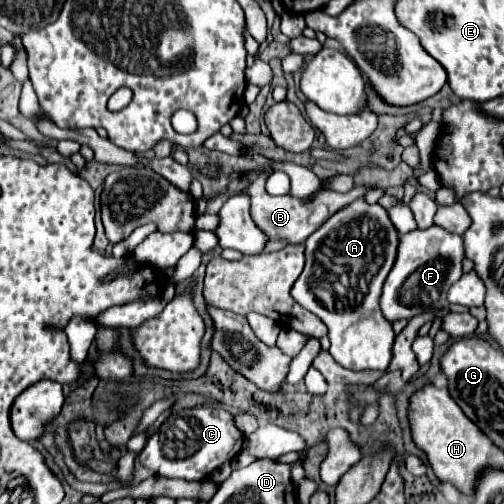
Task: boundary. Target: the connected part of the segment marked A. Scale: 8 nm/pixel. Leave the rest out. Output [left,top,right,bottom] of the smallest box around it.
[291,196,399,370]

